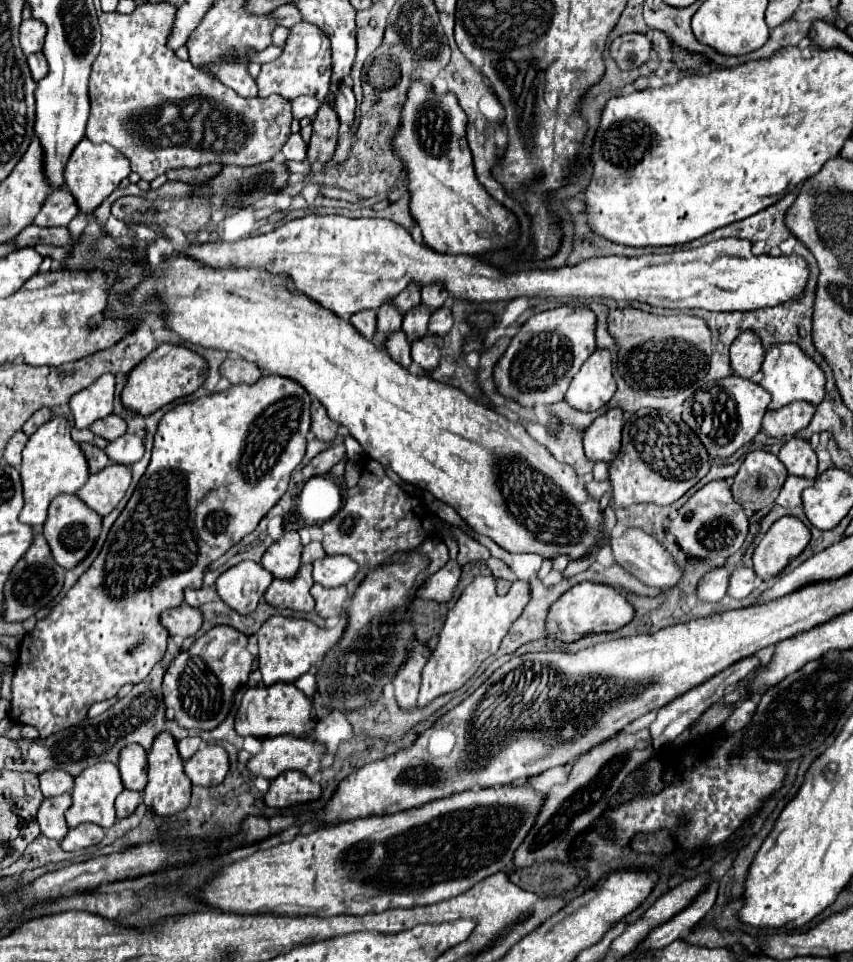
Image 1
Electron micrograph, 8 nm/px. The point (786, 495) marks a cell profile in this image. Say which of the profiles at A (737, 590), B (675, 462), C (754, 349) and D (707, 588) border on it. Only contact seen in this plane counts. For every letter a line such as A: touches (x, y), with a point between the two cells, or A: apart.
A: apart
B: apart
C: apart
D: apart

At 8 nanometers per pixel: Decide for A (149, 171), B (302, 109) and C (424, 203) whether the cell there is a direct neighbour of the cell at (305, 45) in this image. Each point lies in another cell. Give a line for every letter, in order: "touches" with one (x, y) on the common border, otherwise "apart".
A: touches (277, 94)
B: touches (307, 95)
C: apart

